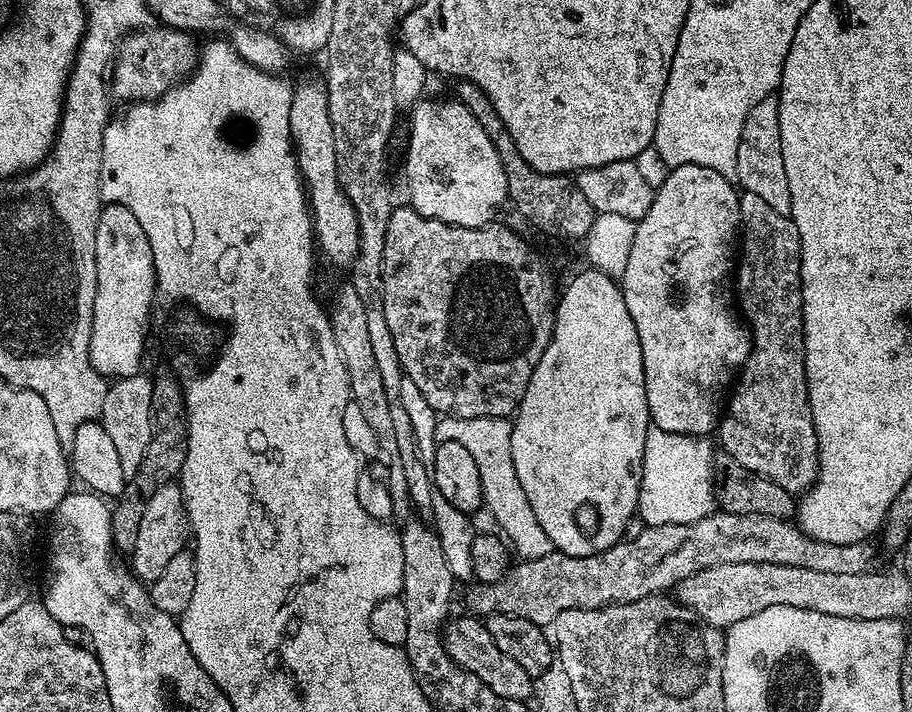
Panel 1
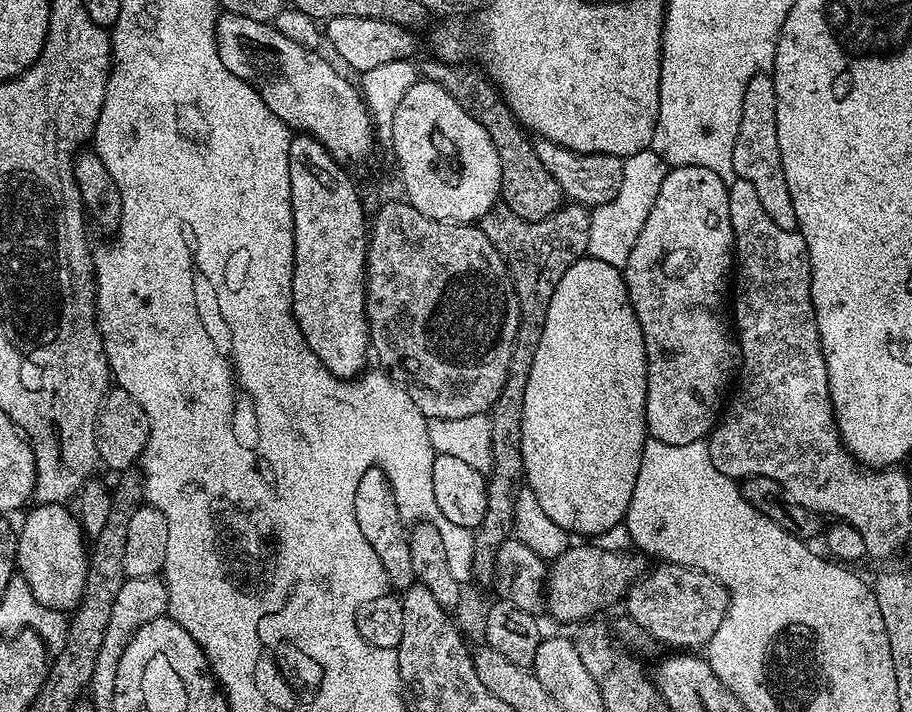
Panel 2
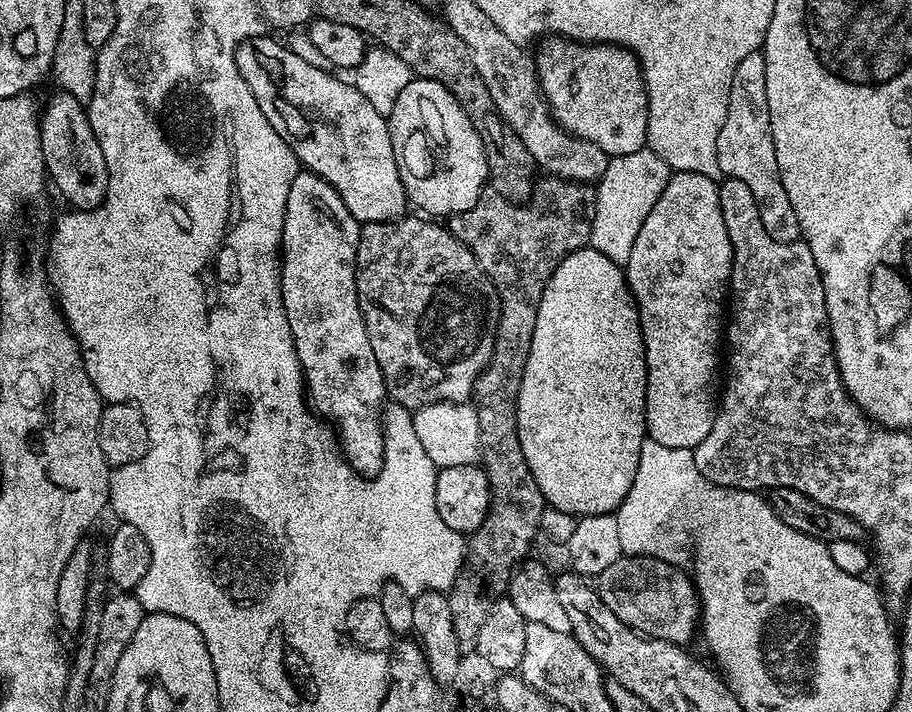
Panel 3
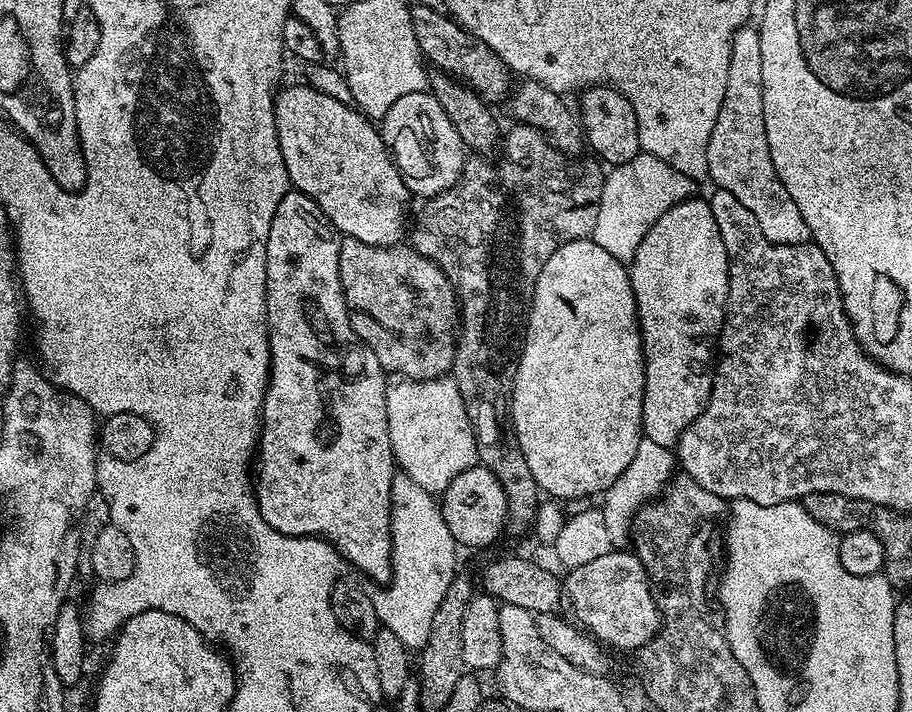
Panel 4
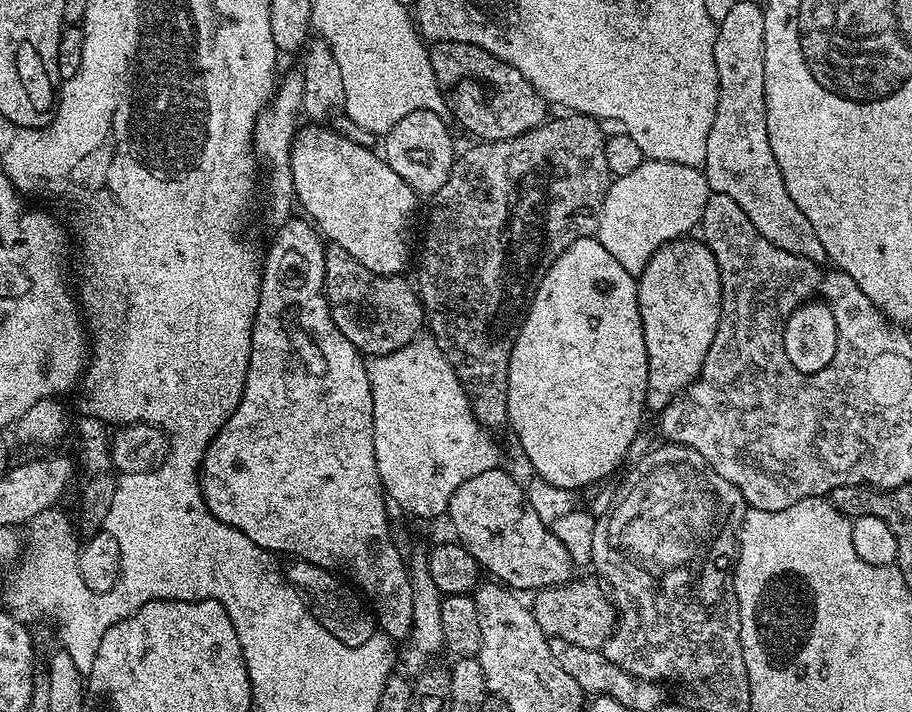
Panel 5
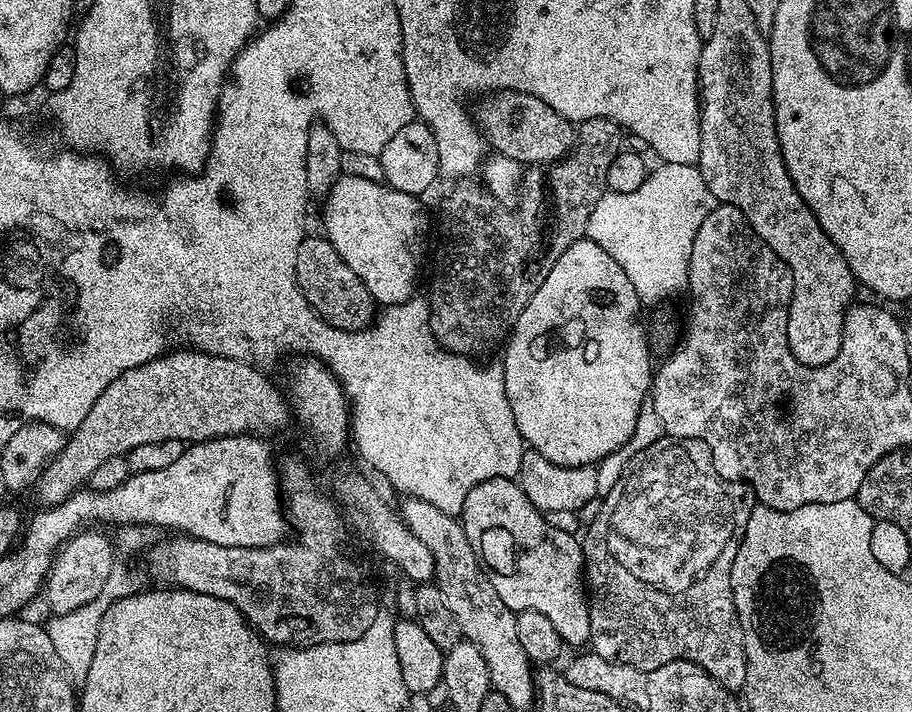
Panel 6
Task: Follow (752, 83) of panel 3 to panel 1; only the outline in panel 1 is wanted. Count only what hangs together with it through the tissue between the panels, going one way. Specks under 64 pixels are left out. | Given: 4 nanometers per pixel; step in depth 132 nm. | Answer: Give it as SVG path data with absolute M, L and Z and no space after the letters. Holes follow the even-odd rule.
M775 95L762 98L746 122L742 122L742 134L738 142L738 170L736 180L739 187L750 194L759 194L766 206L778 210L778 214L791 216L790 182L786 182L786 162L782 162L782 134L778 126L779 99Z

